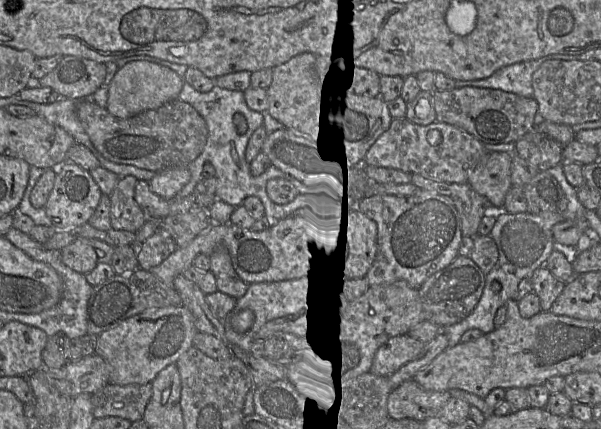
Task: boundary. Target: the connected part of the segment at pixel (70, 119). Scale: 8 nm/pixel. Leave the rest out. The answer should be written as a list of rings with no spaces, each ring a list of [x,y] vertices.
[[[60,98],[50,104],[41,104],[20,99],[20,105],[31,108],[37,116],[64,129],[76,143],[84,145],[89,151],[97,151],[78,119],[78,101],[80,100]]]

